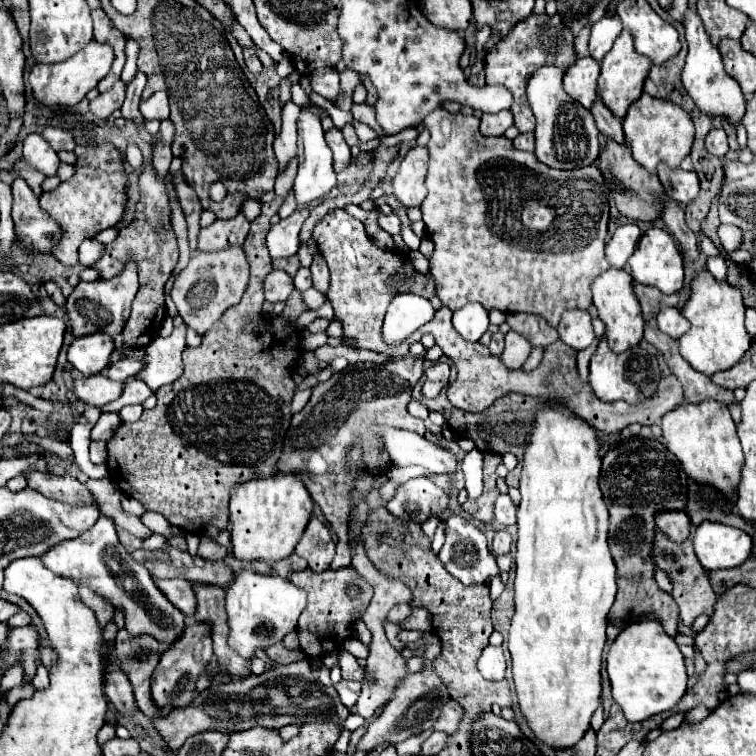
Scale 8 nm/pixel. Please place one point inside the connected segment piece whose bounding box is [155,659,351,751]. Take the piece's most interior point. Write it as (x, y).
(285, 694)

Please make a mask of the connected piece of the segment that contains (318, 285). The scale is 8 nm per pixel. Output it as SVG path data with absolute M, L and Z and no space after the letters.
M319 253L313 257L313 263L311 263L311 275L313 287L315 287L317 291L325 293L327 287L329 287L329 268L327 263L325 263L325 259L323 259Z

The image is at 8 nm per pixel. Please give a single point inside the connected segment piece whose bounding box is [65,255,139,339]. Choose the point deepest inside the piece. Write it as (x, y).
(102, 306)

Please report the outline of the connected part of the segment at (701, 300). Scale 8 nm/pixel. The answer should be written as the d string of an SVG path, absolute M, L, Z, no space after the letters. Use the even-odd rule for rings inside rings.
M709 271L697 273L697 277L691 283L693 293L681 313L691 323L691 329L679 339L679 351L685 361L703 375L715 375L719 371L727 371L735 367L745 351L751 345L751 337L745 331L745 307L741 301L741 293L735 287L729 287L729 283L721 283L713 279Z

